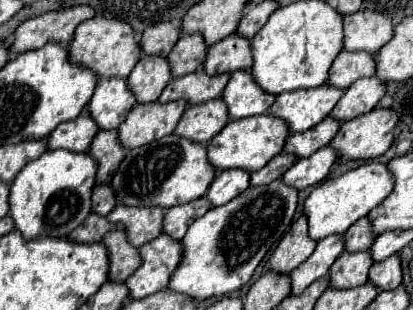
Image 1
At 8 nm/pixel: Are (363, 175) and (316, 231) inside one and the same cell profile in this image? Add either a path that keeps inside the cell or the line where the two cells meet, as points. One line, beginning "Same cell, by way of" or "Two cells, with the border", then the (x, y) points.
Same cell, by way of (324, 226)

